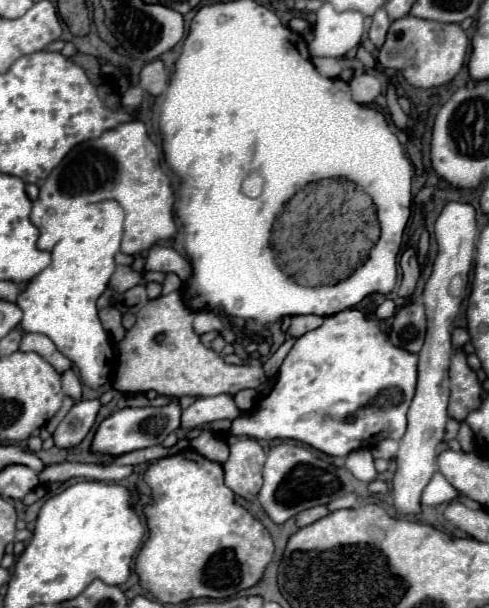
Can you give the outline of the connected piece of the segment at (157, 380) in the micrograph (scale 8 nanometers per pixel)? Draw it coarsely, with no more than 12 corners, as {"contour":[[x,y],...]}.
{"contour":[[180,291],[148,301],[118,347],[122,393],[256,389],[192,329]]}

